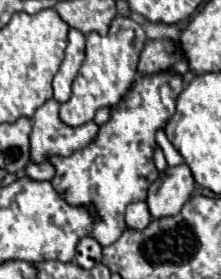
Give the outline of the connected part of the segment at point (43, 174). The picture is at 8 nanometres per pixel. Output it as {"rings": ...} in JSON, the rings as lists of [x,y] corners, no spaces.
{"rings":[[[48,161],[40,164],[30,163],[26,167],[26,177],[32,181],[50,181],[54,177],[54,167]]]}

